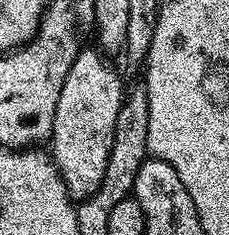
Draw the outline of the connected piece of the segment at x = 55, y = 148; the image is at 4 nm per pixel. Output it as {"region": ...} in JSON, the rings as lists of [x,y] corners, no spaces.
{"region":[[[79,49],[68,76],[64,76],[64,88],[60,88],[60,100],[56,100],[56,120],[48,139],[48,150],[58,165],[60,176],[66,185],[66,191],[75,200],[92,196],[104,178],[104,168],[108,168],[108,156],[112,152],[112,136],[116,132],[116,116],[122,107],[124,85],[122,78],[109,66],[107,55],[101,49]]]}

